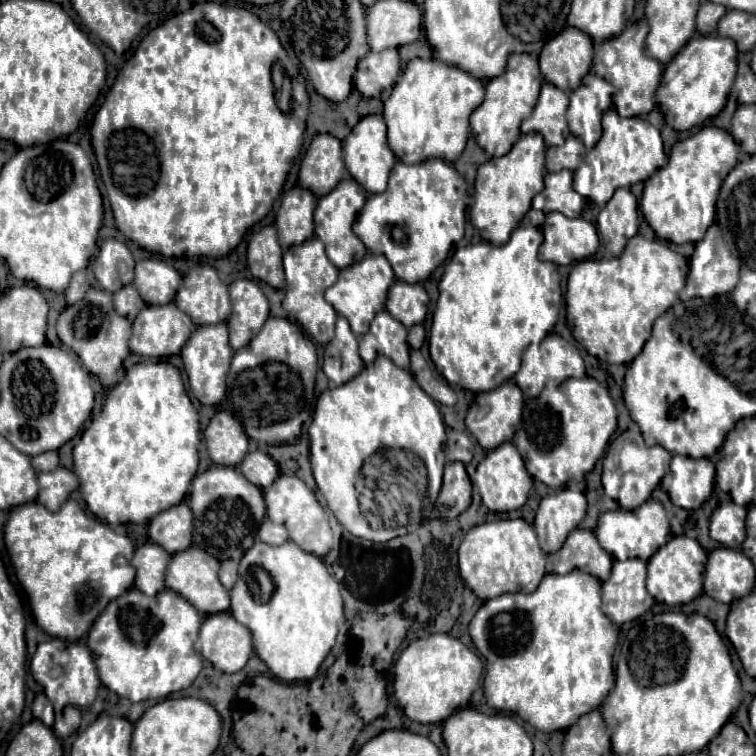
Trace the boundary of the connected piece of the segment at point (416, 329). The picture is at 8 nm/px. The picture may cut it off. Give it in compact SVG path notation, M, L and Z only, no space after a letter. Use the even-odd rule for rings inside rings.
M421 324L413 326L413 328L409 330L409 338L407 338L407 342L409 342L409 346L411 346L413 350L419 350L419 348L423 346L423 342L425 342L425 328L423 328Z

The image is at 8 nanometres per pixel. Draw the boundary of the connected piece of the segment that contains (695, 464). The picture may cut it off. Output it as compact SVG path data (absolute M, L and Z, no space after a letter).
M673 456L669 472L661 480L661 488L669 494L669 498L675 506L693 510L693 508L699 508L709 498L709 494L713 490L713 482L715 482L715 464L709 458L695 460L689 456Z

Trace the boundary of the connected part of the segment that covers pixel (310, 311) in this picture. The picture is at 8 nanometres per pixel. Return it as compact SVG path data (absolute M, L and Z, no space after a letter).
M313 236L305 244L297 244L293 248L287 248L283 254L283 264L285 264L285 276L287 276L283 308L287 310L289 318L293 318L315 342L327 344L335 332L337 312L323 298L323 292L325 292L325 288L335 284L339 270L325 256L325 246L317 236Z

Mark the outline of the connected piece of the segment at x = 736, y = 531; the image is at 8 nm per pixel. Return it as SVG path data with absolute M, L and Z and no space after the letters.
M735 502L717 504L709 520L711 538L727 548L739 550L745 540L745 514L747 508Z

